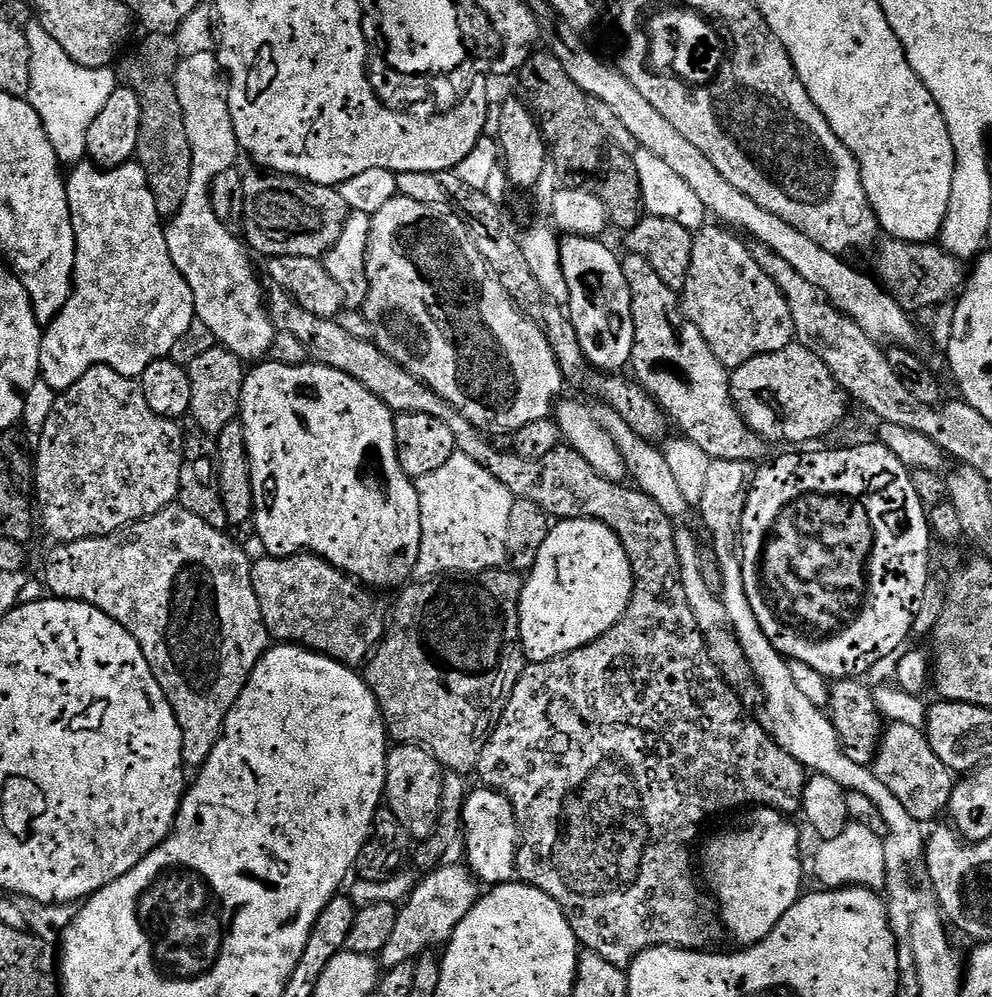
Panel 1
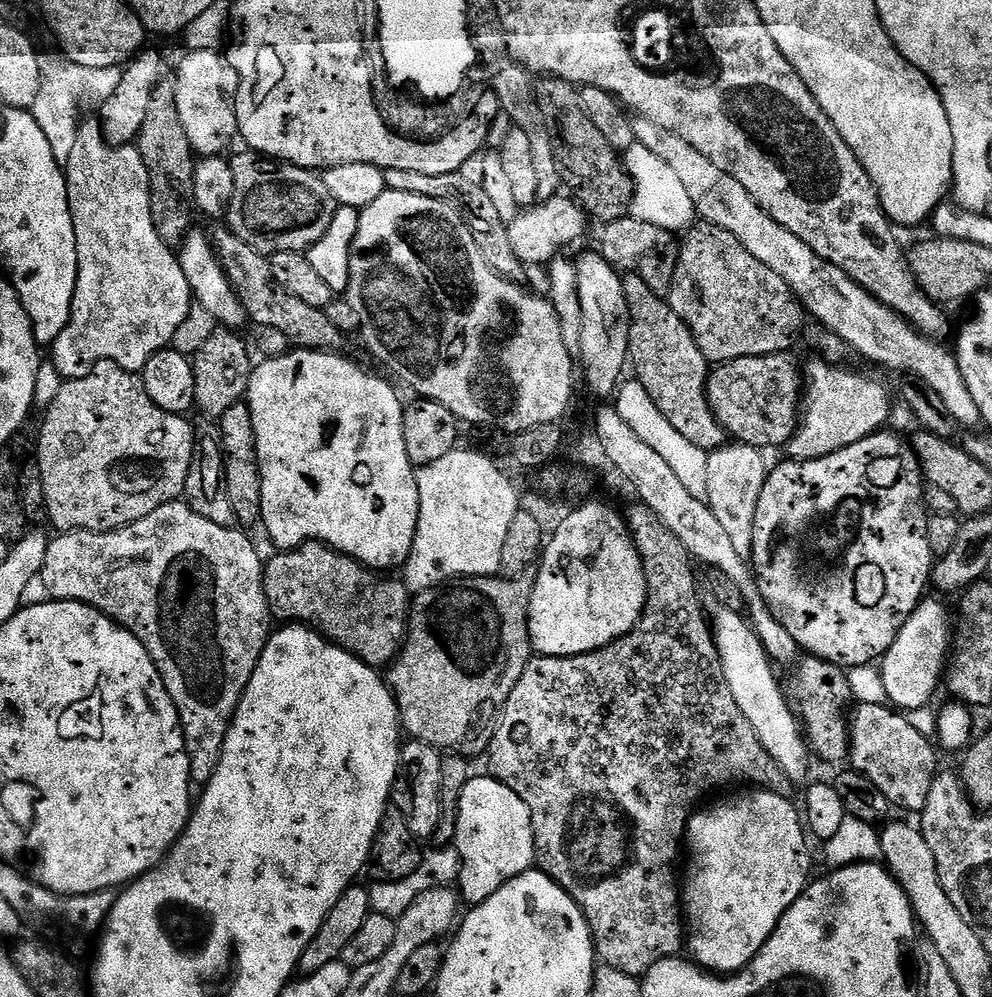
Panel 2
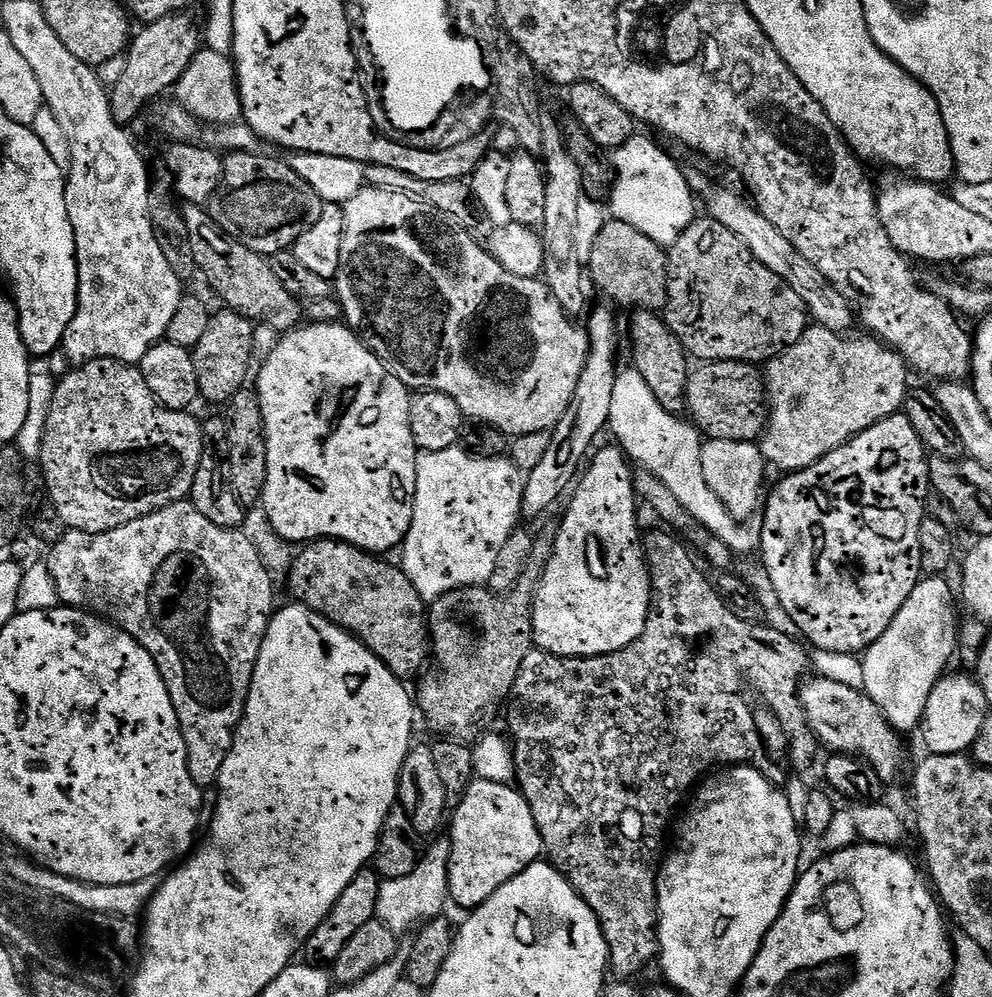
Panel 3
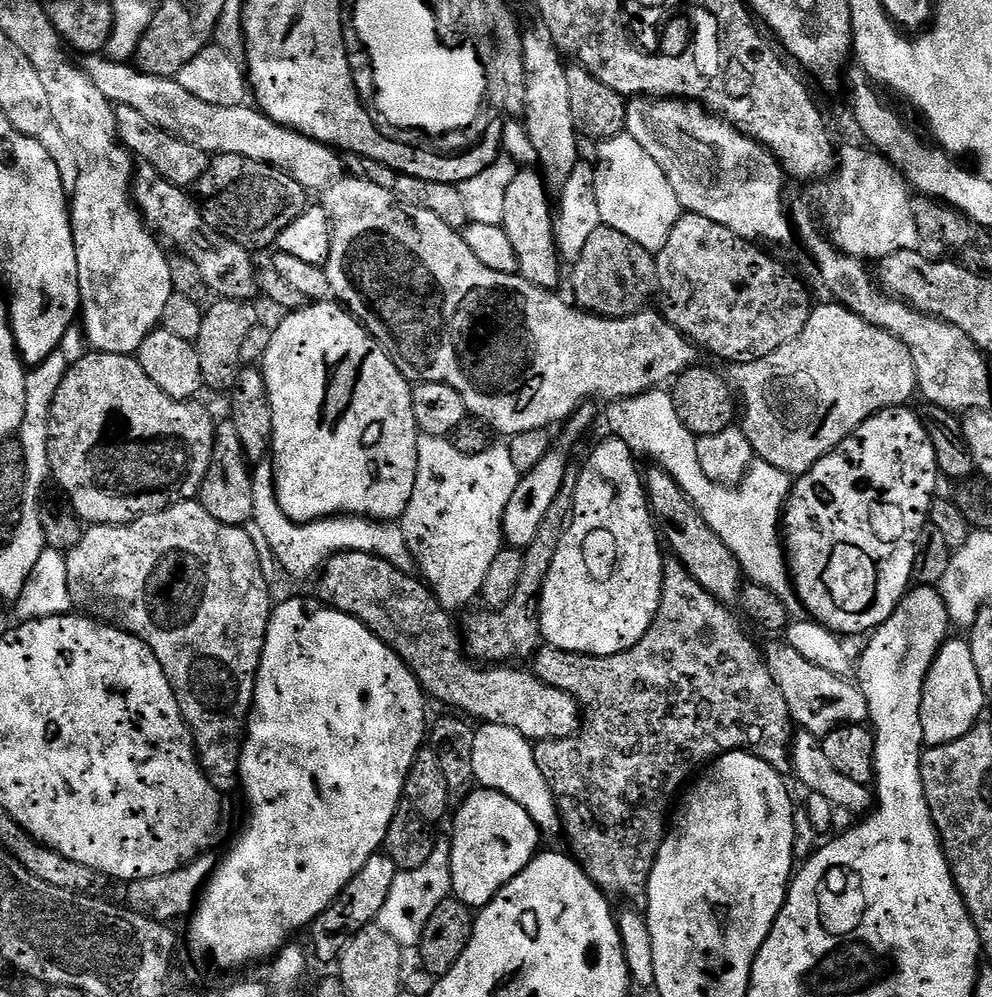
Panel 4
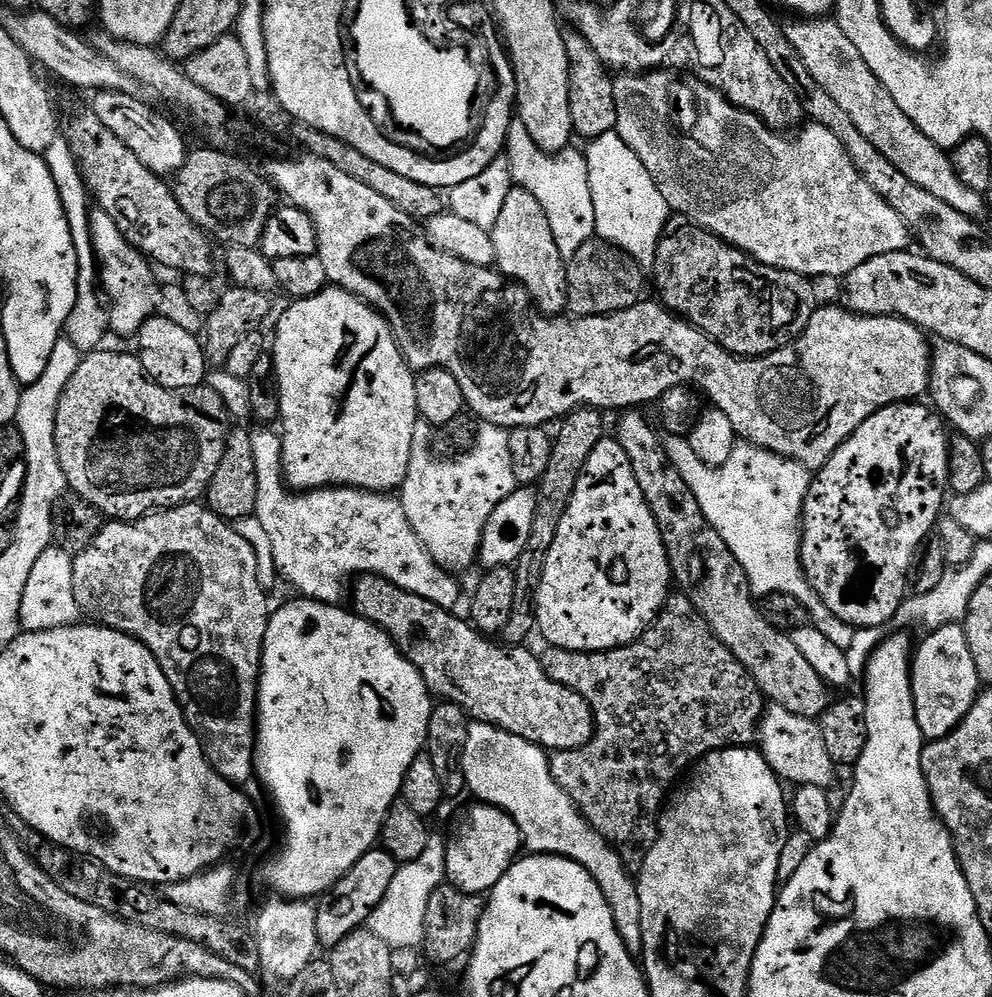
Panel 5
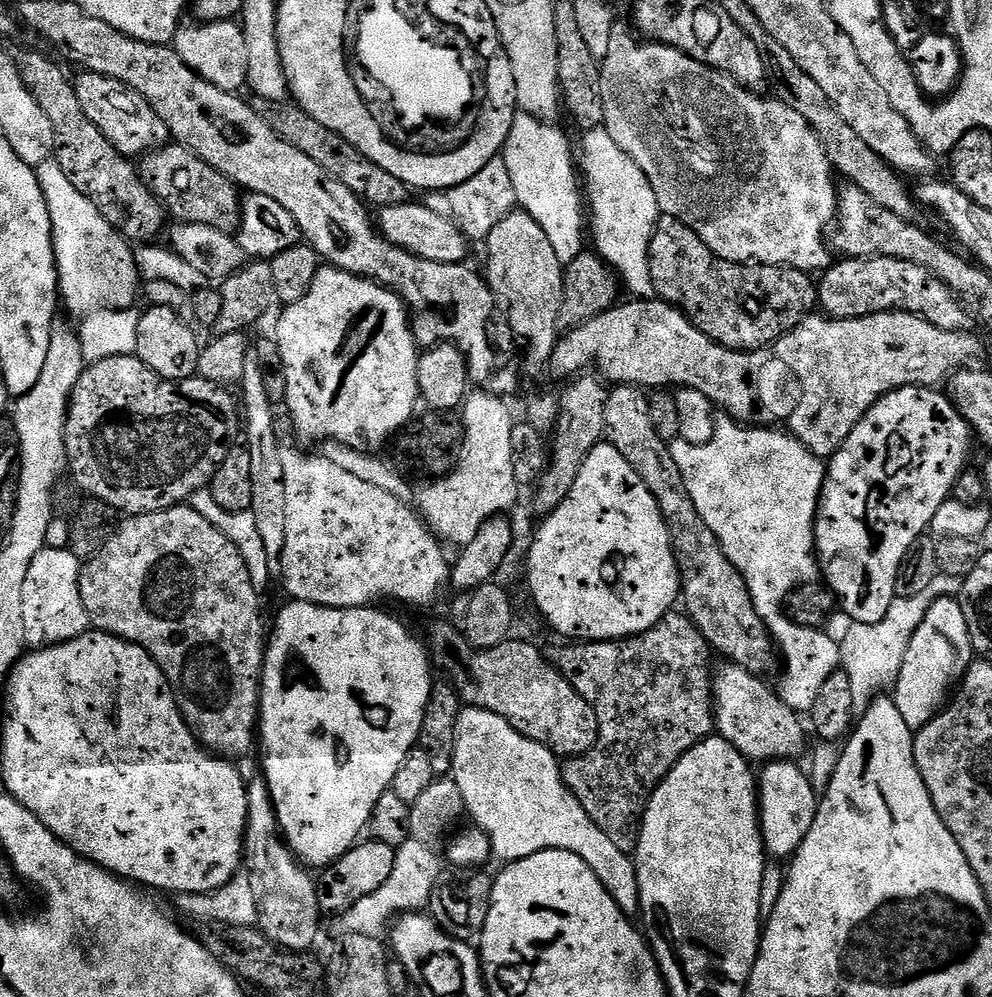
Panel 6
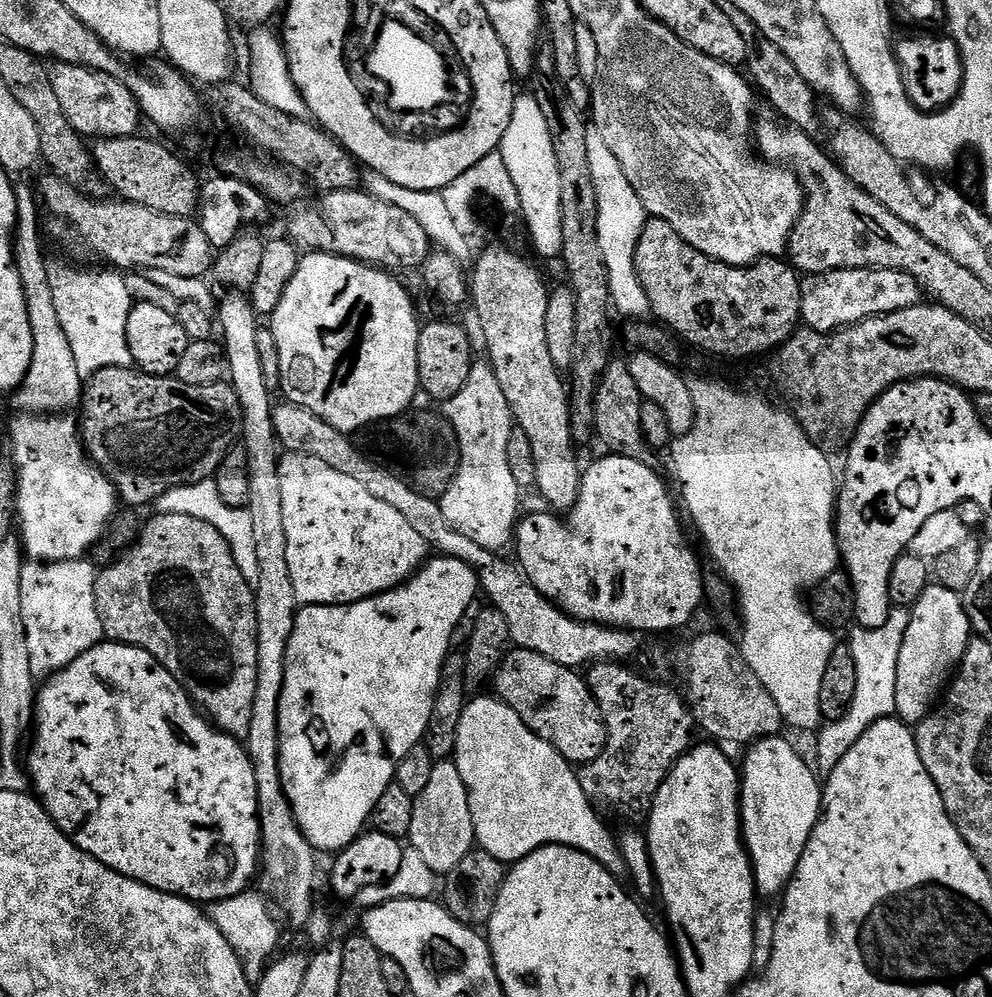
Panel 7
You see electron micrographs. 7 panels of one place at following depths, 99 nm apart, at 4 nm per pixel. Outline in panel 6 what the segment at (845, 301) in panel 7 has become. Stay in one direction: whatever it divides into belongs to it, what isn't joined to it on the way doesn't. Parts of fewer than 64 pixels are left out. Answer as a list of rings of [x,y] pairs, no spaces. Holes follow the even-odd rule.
[[[861,256],[837,259],[832,267],[819,277],[818,304],[823,315],[833,320],[861,320],[864,316],[879,312],[909,312],[915,316],[921,316],[926,322],[947,332],[966,332],[970,328],[968,325],[969,309],[961,303],[948,285],[943,284],[928,268],[898,258]]]

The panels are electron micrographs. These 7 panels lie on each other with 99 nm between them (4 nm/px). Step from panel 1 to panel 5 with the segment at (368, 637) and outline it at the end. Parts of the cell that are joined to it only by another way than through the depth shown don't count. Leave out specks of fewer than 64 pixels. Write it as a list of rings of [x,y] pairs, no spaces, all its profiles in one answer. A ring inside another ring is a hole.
[[[365,574],[355,577],[350,588],[350,600],[351,596],[351,607],[356,615],[378,626],[395,641],[401,654],[422,674],[433,697],[456,704],[468,715],[469,721],[500,728],[549,753],[584,748],[592,741],[592,733],[596,731],[592,707],[585,702],[582,694],[554,682],[554,678],[550,678],[550,674],[546,674],[540,665],[539,655],[535,651],[532,653],[528,646],[495,644],[492,641],[495,639],[477,632],[465,617],[463,620],[462,617],[455,616],[455,611],[434,606],[434,602],[418,598],[418,594],[410,594],[410,590],[402,590],[402,586],[396,586],[385,576]]]

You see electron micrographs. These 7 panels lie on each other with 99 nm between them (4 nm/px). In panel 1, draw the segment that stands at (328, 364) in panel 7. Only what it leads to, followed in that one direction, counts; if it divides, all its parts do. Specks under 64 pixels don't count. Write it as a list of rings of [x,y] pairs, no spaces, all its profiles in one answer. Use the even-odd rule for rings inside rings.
[[[260,362],[253,368],[256,369],[253,372],[251,369],[244,377],[238,419],[244,427],[246,450],[250,458],[250,474],[256,507],[255,535],[259,536],[264,544],[264,552],[269,556],[281,558],[295,556],[297,552],[312,552],[373,590],[396,587],[399,589],[407,585],[413,579],[418,562],[418,550],[422,546],[422,514],[413,477],[405,474],[398,462],[394,438],[396,416],[378,398],[374,398],[374,394],[370,394],[370,390],[366,390],[362,382],[354,382],[350,374],[342,374],[342,370],[334,370],[325,364],[305,362],[298,366],[286,366]]]

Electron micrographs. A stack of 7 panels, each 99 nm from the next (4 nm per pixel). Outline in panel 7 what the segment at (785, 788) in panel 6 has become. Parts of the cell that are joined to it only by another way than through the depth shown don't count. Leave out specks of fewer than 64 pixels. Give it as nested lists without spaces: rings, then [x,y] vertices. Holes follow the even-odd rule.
[[[775,735],[755,741],[745,751],[749,752],[740,772],[740,827],[761,897],[779,897],[787,888],[820,820],[822,807],[822,784],[816,781],[813,765],[796,753],[794,745],[780,739]]]

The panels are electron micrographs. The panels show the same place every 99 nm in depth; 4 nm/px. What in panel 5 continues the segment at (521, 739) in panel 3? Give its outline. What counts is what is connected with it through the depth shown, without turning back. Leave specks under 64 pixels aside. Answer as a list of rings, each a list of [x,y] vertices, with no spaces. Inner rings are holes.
[[[683,594],[669,595],[668,601],[664,603],[664,611],[657,616],[656,623],[640,635],[633,644],[614,648],[610,652],[575,652],[551,646],[543,650],[545,652],[541,651],[539,657],[540,665],[544,667],[546,674],[550,674],[554,682],[566,686],[570,691],[582,694],[585,702],[592,707],[592,717],[596,719],[596,731],[592,733],[592,741],[586,747],[551,753],[550,763],[554,778],[558,786],[562,786],[562,790],[587,818],[592,828],[608,839],[609,844],[615,847],[625,862],[643,861],[644,855],[656,841],[658,813],[663,809],[670,789],[695,765],[697,760],[701,760],[708,752],[716,752],[719,748],[751,745],[757,739],[760,717],[766,711],[766,697],[754,682],[752,675],[742,666],[742,662],[738,662],[738,658],[734,658],[734,654],[730,654],[730,650],[722,646],[722,642],[712,633],[710,626],[700,617],[698,610],[688,601],[688,597]]]

